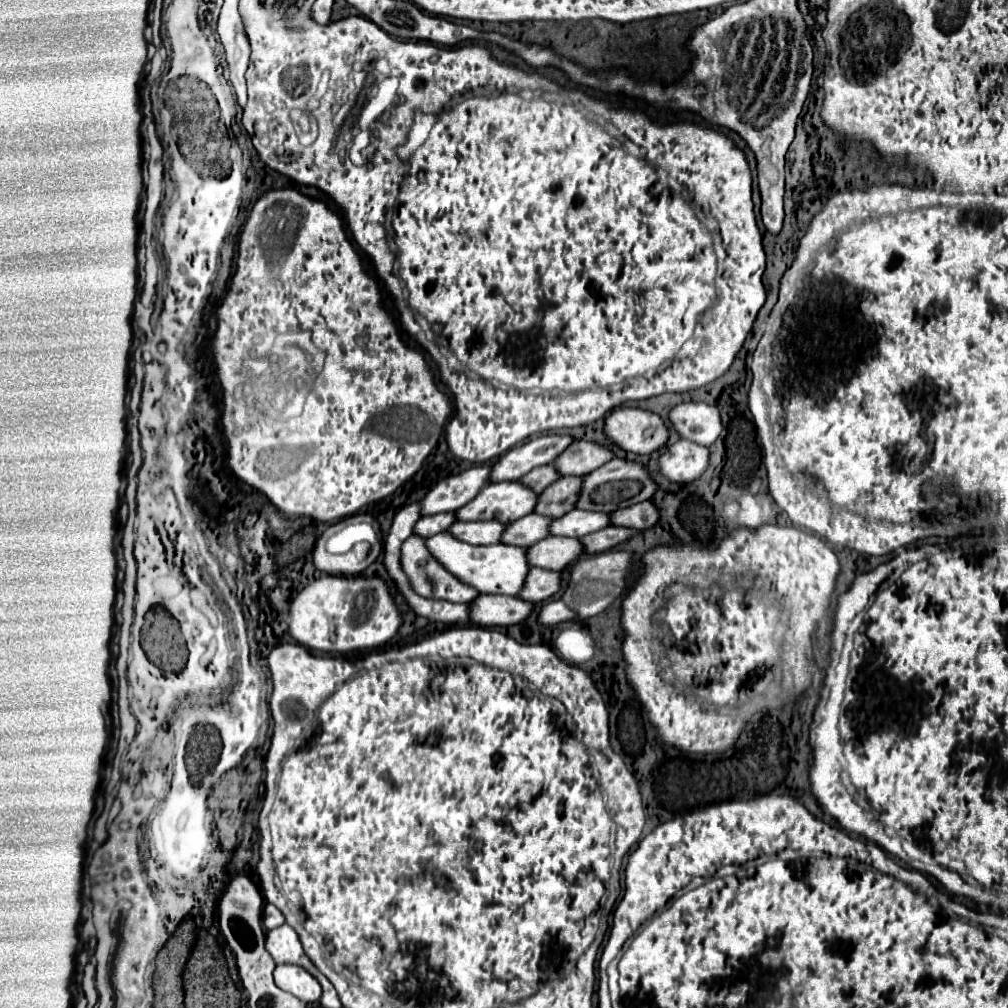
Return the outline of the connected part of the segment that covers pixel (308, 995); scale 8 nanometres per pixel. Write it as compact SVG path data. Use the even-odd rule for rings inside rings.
M279 964L275 968L275 984L297 996L301 1002L317 1002L321 998L321 986L319 982L301 966L295 964Z

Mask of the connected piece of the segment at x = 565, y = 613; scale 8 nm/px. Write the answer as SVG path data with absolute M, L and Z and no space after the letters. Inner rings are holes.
M561 600L545 604L539 612L539 622L547 626L555 626L561 622L573 622L573 620L577 620L577 610L565 606L565 602Z

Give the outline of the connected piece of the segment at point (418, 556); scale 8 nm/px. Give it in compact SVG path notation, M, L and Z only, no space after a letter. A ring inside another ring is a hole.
M413 536L401 546L401 564L411 578L413 590L423 598L441 598L447 602L471 602L477 596L473 586L461 582L443 564L439 564L429 548L427 538Z

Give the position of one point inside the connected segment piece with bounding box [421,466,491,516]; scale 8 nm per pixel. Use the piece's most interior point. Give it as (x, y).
(450, 494)

